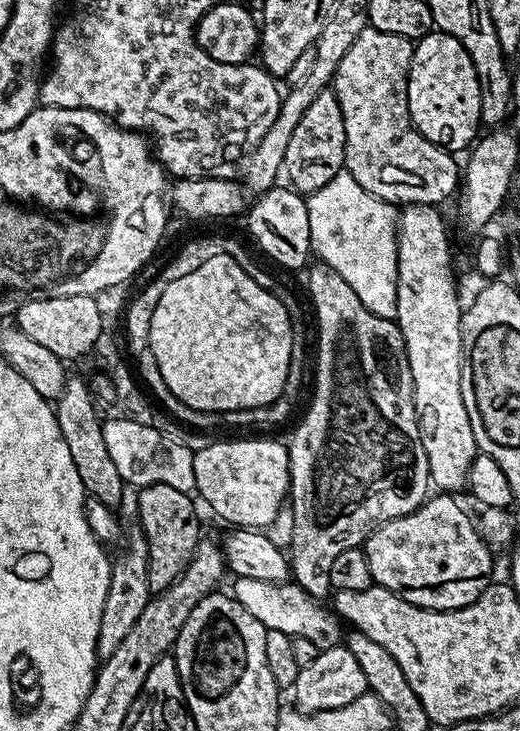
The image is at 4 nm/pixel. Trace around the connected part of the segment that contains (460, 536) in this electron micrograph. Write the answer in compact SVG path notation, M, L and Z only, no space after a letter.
M452 494L429 495L428 499L410 514L386 522L368 535L362 547L375 587L388 588L398 594L398 598L414 606L433 608L439 612L470 606L488 589L488 585L494 580L493 549L480 537L476 520L464 513L463 506L456 499Z

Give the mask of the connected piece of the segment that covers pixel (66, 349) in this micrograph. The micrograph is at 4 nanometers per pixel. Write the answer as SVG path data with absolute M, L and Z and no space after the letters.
M67 296L66 298L42 298L26 302L14 314L15 327L34 338L46 350L58 354L58 358L65 362L76 360L92 352L94 342L105 331L106 321L98 312L98 304L94 296Z

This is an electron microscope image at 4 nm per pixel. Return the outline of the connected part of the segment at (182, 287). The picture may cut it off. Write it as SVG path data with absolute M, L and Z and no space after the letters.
M217 251L215 255L205 255L202 263L194 270L190 270L190 274L182 274L175 282L170 282L170 286L166 286L166 290L162 290L162 298L158 298L158 306L154 306L154 314L150 318L148 351L154 354L155 361L158 362L158 367L162 372L162 382L166 382L170 394L174 394L174 398L178 398L178 402L182 402L194 410L229 412L239 408L264 408L279 398L286 386L286 378L290 374L290 358L292 357L290 314L286 310L286 306L282 306L279 298L270 294L270 290L262 290L262 286L258 286L258 282L254 282L254 278L250 278L250 274L246 274L246 270L242 270L242 266L238 266L238 262L234 262L232 256L221 251Z

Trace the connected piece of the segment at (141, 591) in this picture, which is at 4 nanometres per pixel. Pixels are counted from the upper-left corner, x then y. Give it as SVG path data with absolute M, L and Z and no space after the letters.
M132 522L129 528L127 525L122 536L123 542L124 552L118 553L112 560L110 586L106 590L106 606L102 606L102 622L98 626L96 655L101 661L110 658L110 654L114 654L114 650L118 650L122 638L126 638L126 634L130 634L134 622L138 622L142 610L146 610L148 601L154 595L150 590L148 543L146 542L146 534L140 529L139 523Z

